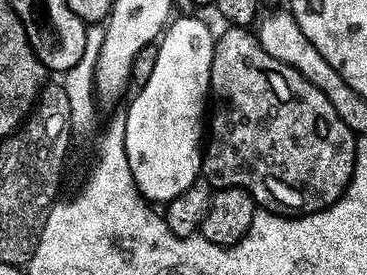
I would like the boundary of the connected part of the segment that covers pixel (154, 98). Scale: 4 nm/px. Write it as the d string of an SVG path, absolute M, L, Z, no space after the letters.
M179 18L167 27L158 43L159 55L157 68L149 84L138 91L139 95L131 102L125 121L125 152L133 180L144 198L152 204L171 203L200 181L203 173L203 155L205 153L205 118L203 113L209 110L211 93L211 73L215 55L216 35L199 18Z

